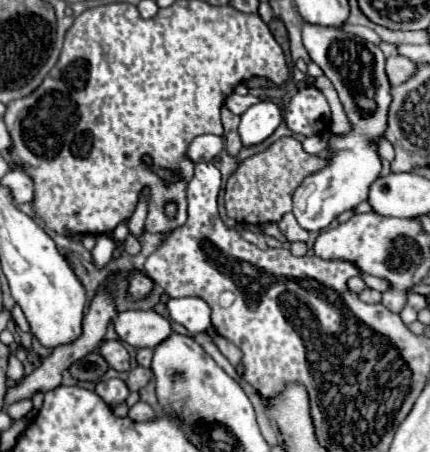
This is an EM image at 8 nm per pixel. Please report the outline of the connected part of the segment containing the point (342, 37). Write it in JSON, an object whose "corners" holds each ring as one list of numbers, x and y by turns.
{"corners":[[305,23,303,25,303,45,307,49,311,61,315,61,323,69,327,79,333,83,333,87,339,95,339,101,343,105,343,111,351,123,351,131,347,131,343,135,331,133,329,145,327,145,331,155,327,157,327,165,319,171,307,175,293,195,293,215,297,217,299,225,307,231,321,231,321,229,329,227,337,219,339,213,355,209,361,201,365,201,371,183,381,173,381,157,379,157,377,143,383,137,383,133,387,131,387,109,391,105,391,83,387,81,387,73,385,73,383,51,377,45,373,45,357,35,351,35,347,31,337,31,331,27,317,27,317,25]]}

